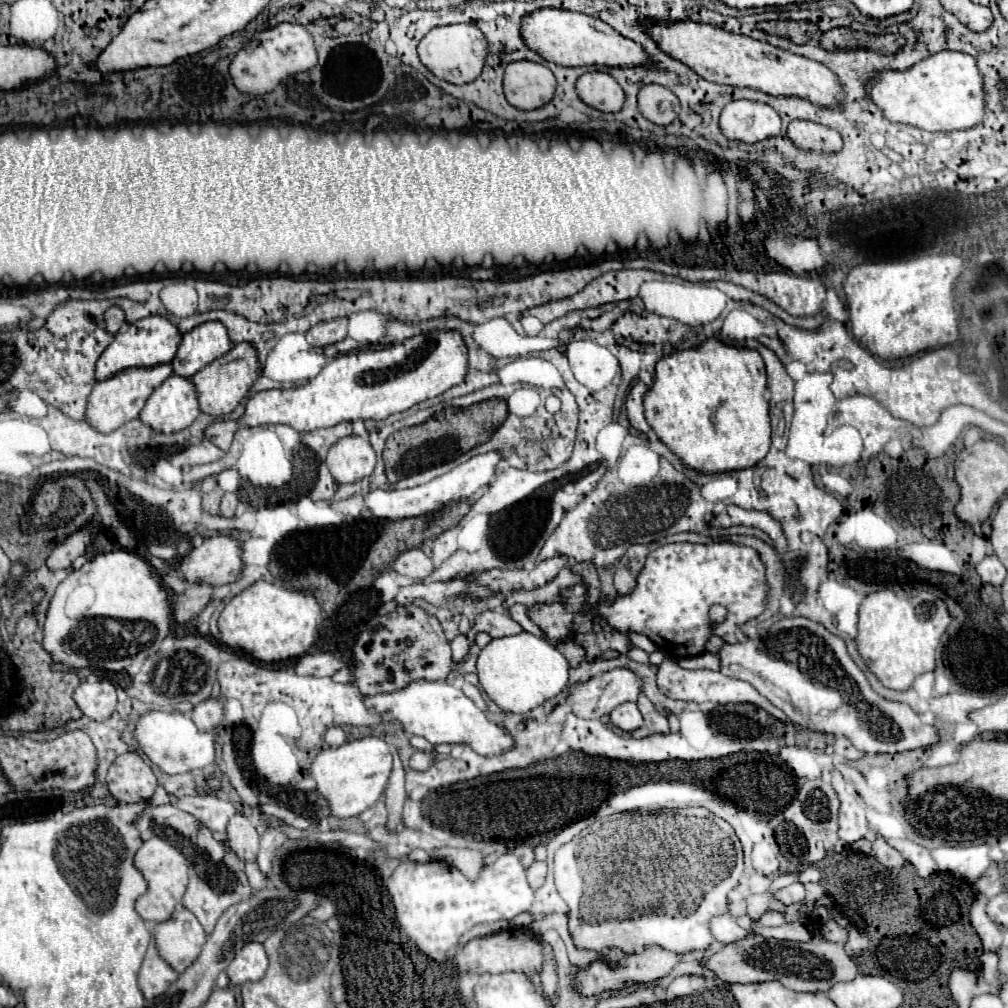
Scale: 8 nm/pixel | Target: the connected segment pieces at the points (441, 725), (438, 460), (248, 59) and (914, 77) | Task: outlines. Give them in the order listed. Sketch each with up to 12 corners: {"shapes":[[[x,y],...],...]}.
{"shapes":[[[442,680],[366,696],[364,704],[432,744],[482,756],[512,736]],[[506,402],[446,410],[402,428],[382,454],[388,484],[486,442]],[[300,24],[258,32],[232,60],[242,94],[262,96],[316,66]],[[938,52],[882,72],[868,94],[890,122],[968,130],[984,116],[976,58]]]}

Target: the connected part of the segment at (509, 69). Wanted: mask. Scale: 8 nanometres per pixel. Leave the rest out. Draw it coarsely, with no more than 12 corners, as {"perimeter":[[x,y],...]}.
{"perimeter":[[510,62],[506,100],[536,110],[554,98],[554,74],[536,62]]}

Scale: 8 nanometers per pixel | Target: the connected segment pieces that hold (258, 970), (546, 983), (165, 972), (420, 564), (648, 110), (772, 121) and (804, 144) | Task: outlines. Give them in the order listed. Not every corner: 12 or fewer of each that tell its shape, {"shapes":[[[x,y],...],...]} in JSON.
{"shapes":[[[246,944],[230,962],[230,984],[256,982],[268,968],[262,944]],[[544,942],[542,988],[554,998],[558,972],[552,946]],[[154,942],[138,986],[146,1000],[162,996],[178,974],[160,960]],[[418,548],[400,554],[392,568],[398,574],[424,580],[436,570]],[[650,84],[638,92],[638,110],[652,124],[668,126],[680,102]],[[734,100],[720,114],[728,140],[756,144],[780,134],[766,104]],[[808,120],[790,122],[786,136],[794,146],[836,154],[836,130]]]}

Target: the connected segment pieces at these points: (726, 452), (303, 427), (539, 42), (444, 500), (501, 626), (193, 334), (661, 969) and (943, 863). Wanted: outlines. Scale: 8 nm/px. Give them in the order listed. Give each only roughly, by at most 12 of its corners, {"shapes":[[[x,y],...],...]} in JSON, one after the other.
{"shapes":[[[706,340],[658,362],[644,410],[686,468],[770,448],[756,350]],[[434,330],[340,354],[302,386],[256,392],[206,438],[384,420],[460,384],[466,346]],[[542,8],[526,44],[558,66],[654,68],[610,24]],[[498,452],[470,458],[428,484],[372,490],[376,518],[402,520],[475,500],[495,479]],[[484,612],[467,633],[492,638],[520,634],[522,626],[502,612]],[[220,322],[186,332],[172,360],[190,378],[232,348]],[[648,948],[616,950],[616,968],[596,962],[576,974],[584,996],[656,982],[676,966],[676,954]],[[940,846],[940,872],[966,882],[990,866],[988,846]]]}

